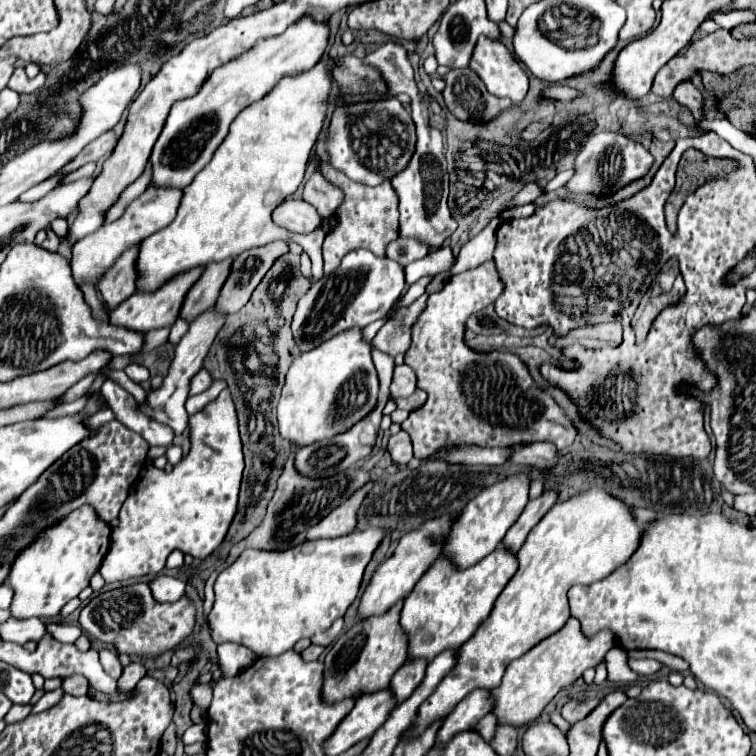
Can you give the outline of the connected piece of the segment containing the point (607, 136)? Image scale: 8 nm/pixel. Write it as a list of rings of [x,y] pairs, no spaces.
[[[597,133],[591,135],[581,153],[575,159],[575,175],[565,183],[567,193],[593,193],[593,195],[613,195],[625,185],[645,177],[653,165],[651,153],[631,137],[621,133]]]

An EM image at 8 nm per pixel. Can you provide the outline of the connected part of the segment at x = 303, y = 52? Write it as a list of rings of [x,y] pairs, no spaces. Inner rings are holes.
[[[305,15],[289,25],[283,35],[261,39],[243,55],[217,67],[193,97],[173,105],[151,153],[151,185],[173,185],[177,189],[187,187],[193,177],[211,161],[213,153],[227,137],[233,119],[253,101],[265,97],[265,93],[269,93],[269,89],[273,89],[281,77],[311,69],[323,57],[327,39],[329,21],[315,21],[313,17]]]

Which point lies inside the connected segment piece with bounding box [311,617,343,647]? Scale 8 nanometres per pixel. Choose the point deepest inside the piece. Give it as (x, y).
(324, 638)

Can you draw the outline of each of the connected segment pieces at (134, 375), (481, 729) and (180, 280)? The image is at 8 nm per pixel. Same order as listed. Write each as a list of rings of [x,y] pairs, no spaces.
[[[129,363],[123,371],[125,371],[125,373],[129,375],[129,379],[133,379],[135,383],[147,383],[147,381],[149,381],[149,371],[147,371],[143,365],[139,365],[139,363]]]
[[[488,713],[477,723],[475,730],[483,737],[483,739],[485,739],[485,741],[489,742],[493,738],[497,723],[495,715]]]
[[[203,267],[201,269],[189,269],[189,273],[181,273],[179,277],[173,277],[171,281],[163,283],[157,291],[137,291],[131,297],[127,297],[117,309],[111,311],[109,319],[115,325],[125,325],[129,329],[137,329],[139,333],[147,333],[151,329],[159,329],[159,327],[171,327],[175,323],[175,319],[179,317],[181,305],[185,301],[187,291],[195,285],[195,281],[201,277]]]

